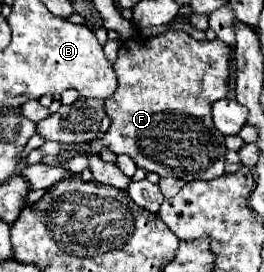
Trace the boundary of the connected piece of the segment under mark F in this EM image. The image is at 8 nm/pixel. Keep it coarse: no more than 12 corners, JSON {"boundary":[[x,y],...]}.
{"boundary":[[186,32],[118,50],[100,150],[214,180],[232,50]]}

